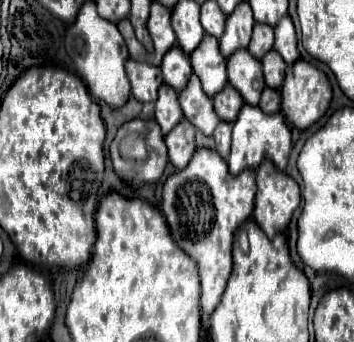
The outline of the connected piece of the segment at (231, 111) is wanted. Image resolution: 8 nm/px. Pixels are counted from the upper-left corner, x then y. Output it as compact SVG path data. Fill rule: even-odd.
M227 84L219 94L213 96L213 106L215 106L215 112L221 120L233 122L243 106L241 94L237 94L237 90L233 90L233 86Z

